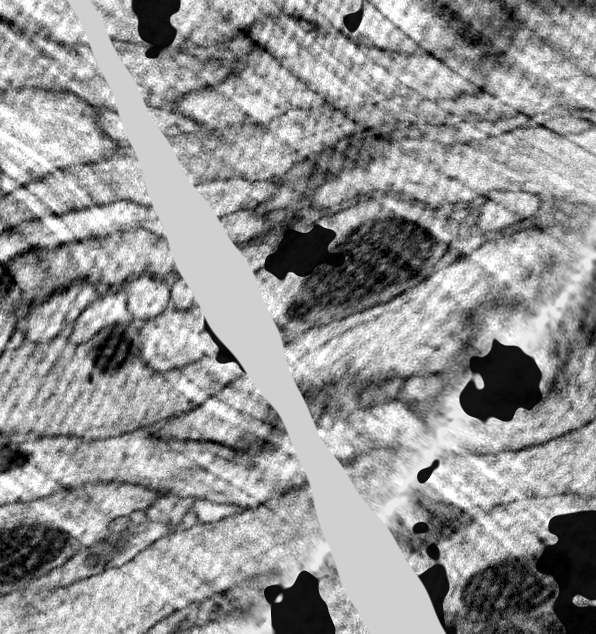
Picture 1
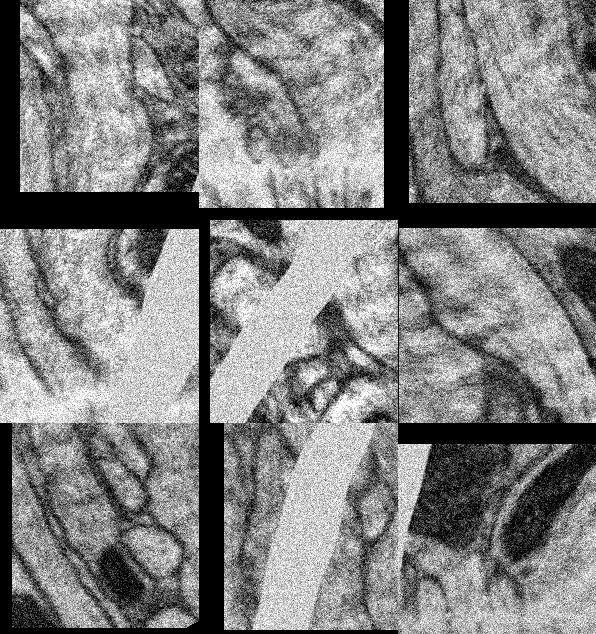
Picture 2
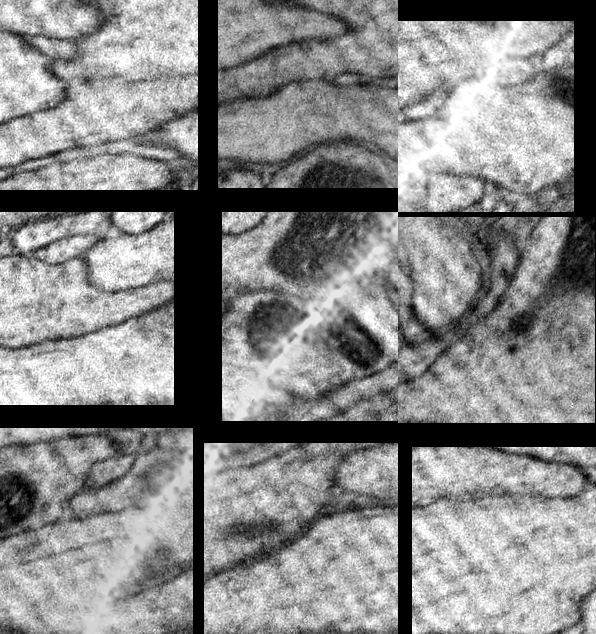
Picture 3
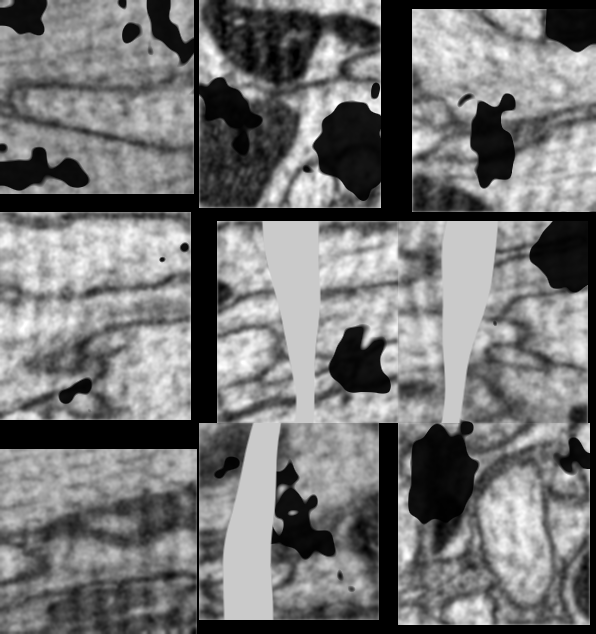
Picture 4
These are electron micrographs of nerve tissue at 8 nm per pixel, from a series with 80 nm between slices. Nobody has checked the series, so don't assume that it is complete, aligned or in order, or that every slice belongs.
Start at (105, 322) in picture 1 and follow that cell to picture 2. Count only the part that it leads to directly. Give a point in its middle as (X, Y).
(123, 437)

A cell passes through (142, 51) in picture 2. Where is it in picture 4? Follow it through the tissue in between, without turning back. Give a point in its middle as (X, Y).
(519, 17)

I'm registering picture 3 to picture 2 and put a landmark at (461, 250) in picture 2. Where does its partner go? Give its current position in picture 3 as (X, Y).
(54, 382)

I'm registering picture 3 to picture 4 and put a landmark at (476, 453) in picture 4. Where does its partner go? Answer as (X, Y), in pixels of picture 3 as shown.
(480, 323)

